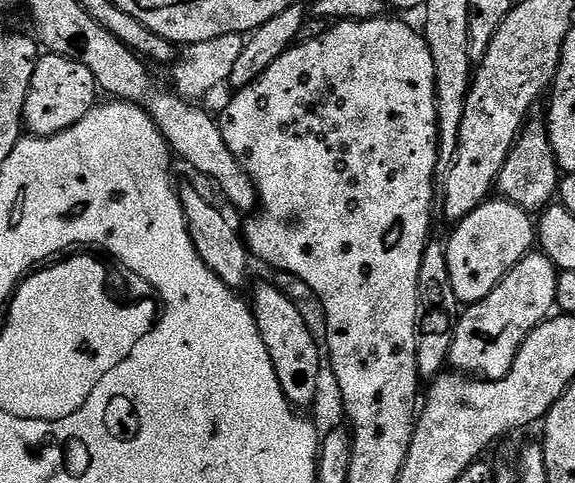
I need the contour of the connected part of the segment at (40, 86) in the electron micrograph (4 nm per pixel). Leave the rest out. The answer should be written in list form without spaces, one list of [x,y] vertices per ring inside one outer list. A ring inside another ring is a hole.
[[[42,54],[37,60],[35,77],[31,77],[31,85],[27,89],[25,117],[23,127],[30,136],[44,137],[58,135],[71,129],[98,102],[99,88],[95,77],[79,61],[71,61],[67,57]]]

